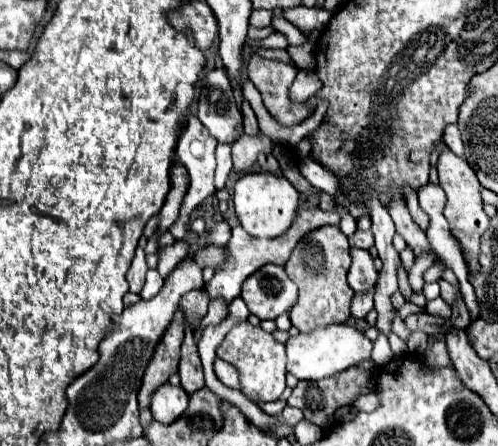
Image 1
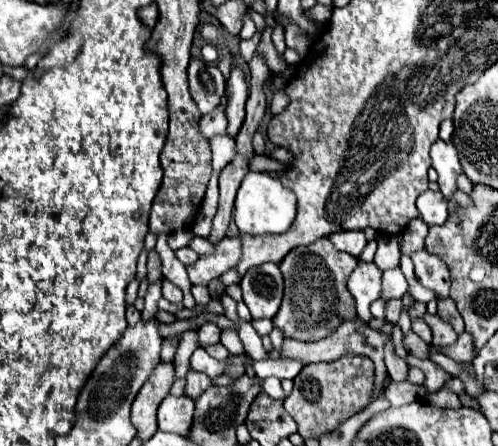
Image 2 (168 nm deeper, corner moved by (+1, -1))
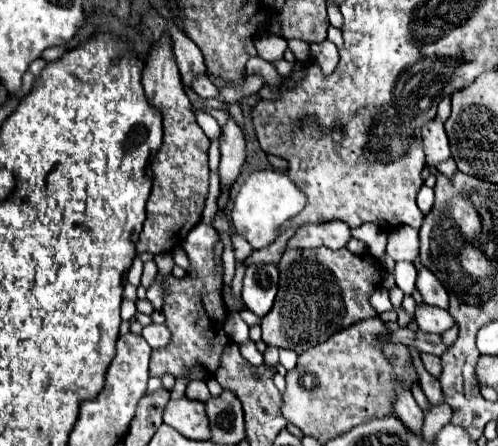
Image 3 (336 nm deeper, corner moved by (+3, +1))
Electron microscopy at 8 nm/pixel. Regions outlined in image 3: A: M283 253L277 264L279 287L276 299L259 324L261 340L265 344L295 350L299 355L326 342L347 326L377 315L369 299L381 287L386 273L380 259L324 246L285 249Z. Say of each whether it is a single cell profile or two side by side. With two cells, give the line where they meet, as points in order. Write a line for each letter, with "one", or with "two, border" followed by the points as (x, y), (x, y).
A: one

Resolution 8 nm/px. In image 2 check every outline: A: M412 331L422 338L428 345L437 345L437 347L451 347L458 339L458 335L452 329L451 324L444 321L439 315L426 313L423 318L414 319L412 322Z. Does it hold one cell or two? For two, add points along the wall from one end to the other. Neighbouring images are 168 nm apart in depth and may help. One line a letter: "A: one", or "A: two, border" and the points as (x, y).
A: two, border (423, 318), (431, 332), (431, 344)

